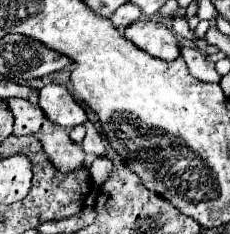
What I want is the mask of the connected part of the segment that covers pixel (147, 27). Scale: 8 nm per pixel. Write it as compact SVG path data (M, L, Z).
M140 19L126 29L126 39L130 39L142 51L150 55L172 61L180 57L180 43L176 35L160 21L154 19Z

